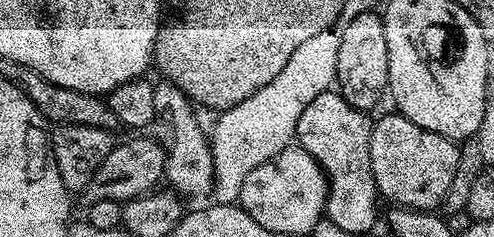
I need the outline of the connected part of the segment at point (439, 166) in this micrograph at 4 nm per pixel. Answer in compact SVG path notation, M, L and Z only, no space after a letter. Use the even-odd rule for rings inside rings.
M390 113L391 115L383 115L380 119L374 120L371 128L371 140L369 141L369 161L373 161L373 177L375 184L379 190L380 196L384 200L388 199L388 204L397 207L409 207L412 211L435 211L443 207L443 199L449 193L449 185L453 185L453 173L457 173L457 161L459 160L459 147L456 140L446 139L437 133L433 133L429 129L421 129L421 125L413 125L413 121L409 121L405 116L398 113Z

